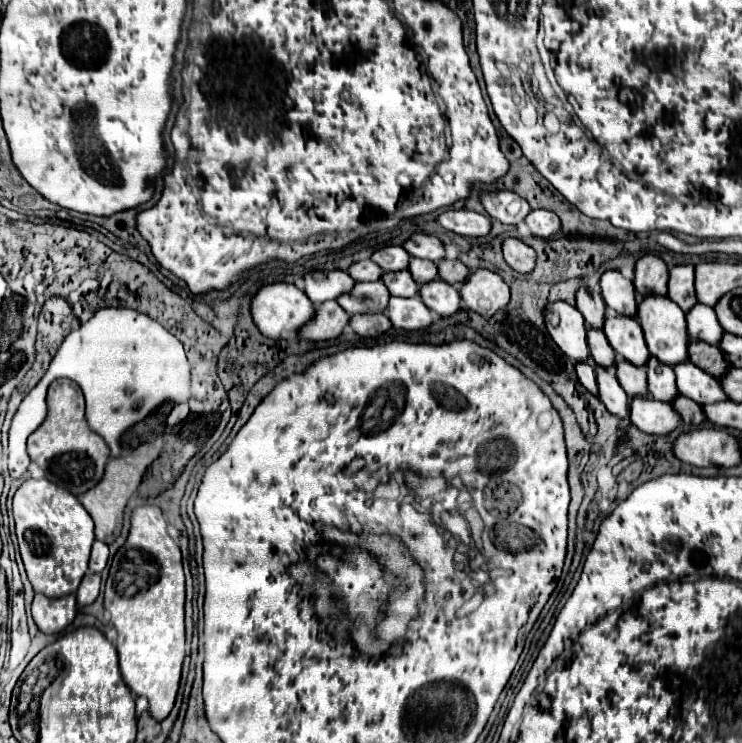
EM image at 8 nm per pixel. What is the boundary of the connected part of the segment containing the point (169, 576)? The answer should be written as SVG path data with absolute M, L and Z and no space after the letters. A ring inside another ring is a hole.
M140 506L132 512L132 528L128 534L126 544L114 554L112 566L110 566L110 574L106 580L106 588L104 588L104 608L110 612L110 620L118 632L116 638L116 650L118 650L118 658L120 658L120 672L122 678L126 682L126 686L136 694L136 696L146 696L150 702L150 714L154 716L154 720L164 720L176 700L176 692L178 692L178 684L180 684L180 670L182 670L182 662L184 662L184 570L182 570L182 556L180 556L180 548L176 546L176 542L170 538L168 534L168 524L162 516L162 510L158 506Z

